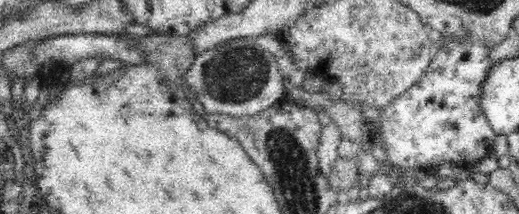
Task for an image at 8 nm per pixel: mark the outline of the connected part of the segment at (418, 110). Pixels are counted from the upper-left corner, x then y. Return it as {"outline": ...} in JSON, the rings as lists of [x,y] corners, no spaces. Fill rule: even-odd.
{"outline":[[[463,28],[458,35],[443,36],[437,54],[431,59],[430,65],[413,87],[402,95],[394,97],[378,111],[375,121],[369,122],[370,129],[374,126],[372,136],[380,137],[388,155],[388,161],[379,162],[379,174],[391,175],[393,184],[402,177],[412,178],[416,172],[431,173],[440,163],[454,163],[459,167],[472,171],[472,167],[491,154],[492,145],[497,134],[481,105],[482,88],[491,67],[496,61],[490,57],[493,44],[480,40],[468,28]]]}

